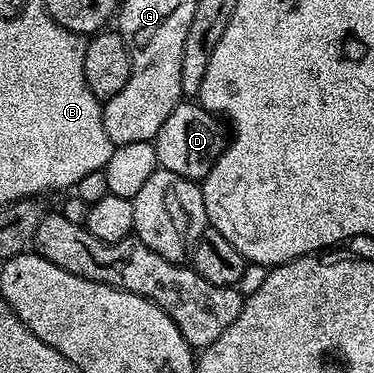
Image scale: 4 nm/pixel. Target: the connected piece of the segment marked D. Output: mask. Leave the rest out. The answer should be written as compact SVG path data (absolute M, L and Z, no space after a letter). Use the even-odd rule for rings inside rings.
M182 102L167 118L167 122L163 122L155 145L160 167L171 170L188 180L201 182L225 152L227 128L214 113L201 107L200 103Z

